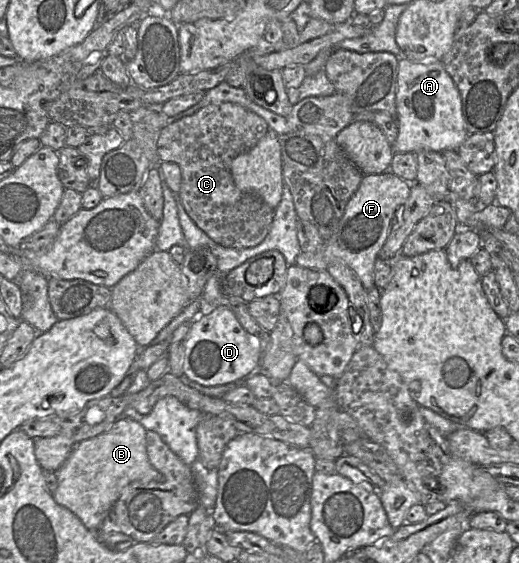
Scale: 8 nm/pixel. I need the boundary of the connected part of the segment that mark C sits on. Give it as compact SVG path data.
M223 102L207 105L191 116L168 124L159 134L157 149L160 161L174 162L181 169L179 197L185 211L202 231L223 247L235 249L255 247L269 233L275 209L259 195L240 190L231 175L232 161L254 147L269 129L267 122L256 113L238 104Z

